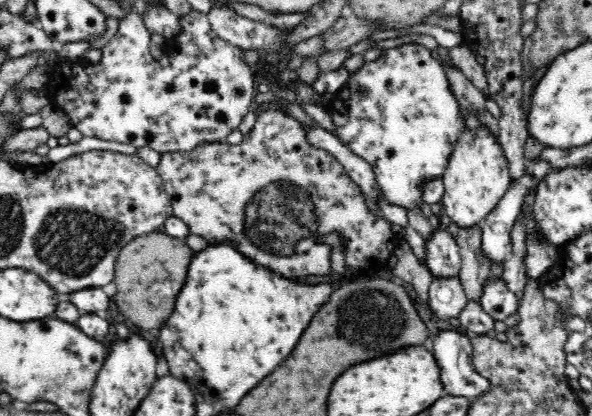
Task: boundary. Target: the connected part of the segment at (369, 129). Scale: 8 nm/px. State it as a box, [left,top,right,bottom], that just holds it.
[327,43,471,213]

